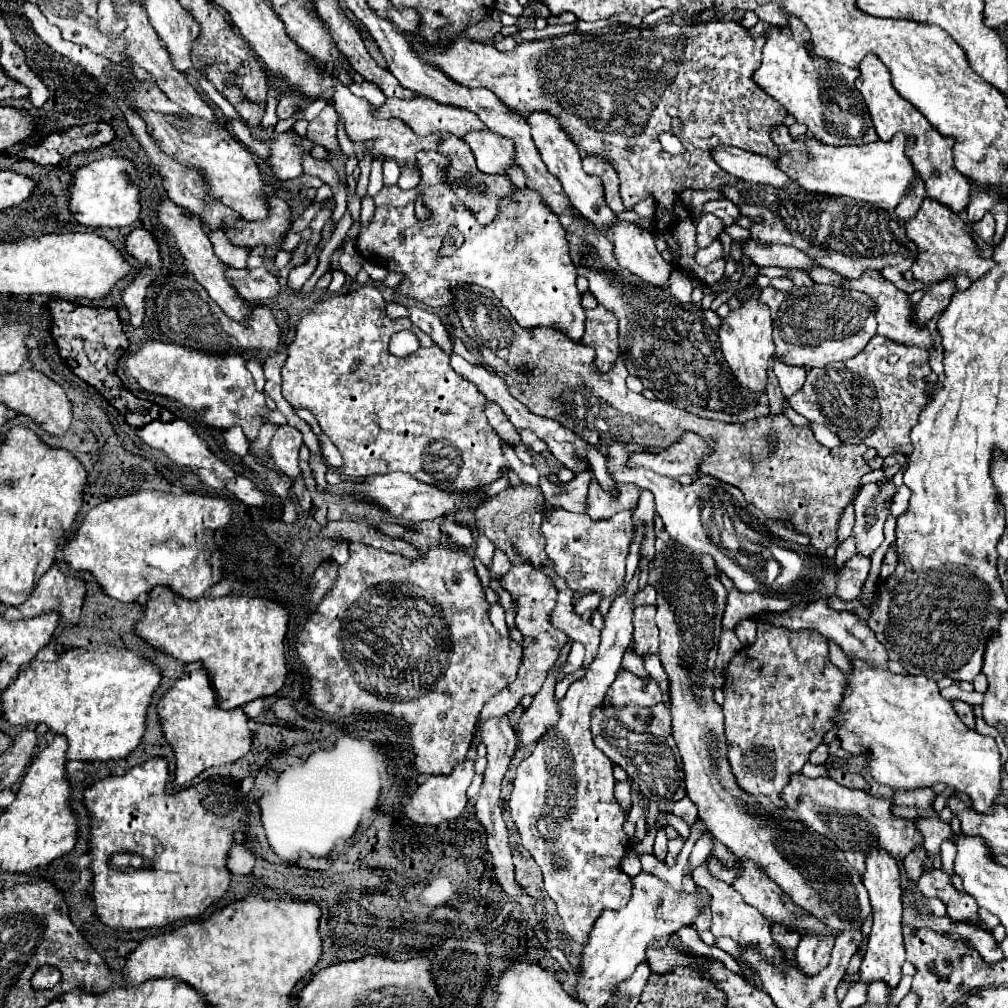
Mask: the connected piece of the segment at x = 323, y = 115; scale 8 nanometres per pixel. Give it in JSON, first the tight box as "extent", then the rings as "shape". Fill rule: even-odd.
{"extent":[307,103,341,151],"shape":[[[331,103],[309,123],[307,137],[313,139],[313,143],[327,147],[329,151],[341,151],[337,141],[337,113],[331,107]]]}

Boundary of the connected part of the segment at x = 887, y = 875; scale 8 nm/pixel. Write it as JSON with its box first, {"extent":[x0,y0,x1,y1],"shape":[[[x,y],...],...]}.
{"extent":[859,851,905,989],"shape":[[[871,851],[867,855],[867,869],[863,873],[863,885],[869,891],[871,907],[873,907],[873,929],[869,935],[867,953],[863,957],[861,969],[859,969],[859,981],[875,981],[881,979],[889,985],[889,989],[895,989],[901,981],[901,965],[905,961],[905,947],[903,947],[903,935],[901,935],[901,873],[897,867],[897,861],[887,855],[887,851]]]}

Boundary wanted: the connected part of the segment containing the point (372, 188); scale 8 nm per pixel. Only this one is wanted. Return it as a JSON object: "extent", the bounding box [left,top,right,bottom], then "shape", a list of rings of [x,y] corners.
{"extent":[367,159,384,196],"shape":[[[374,159],[371,163],[367,194],[375,196],[384,186],[383,183],[383,159]]]}

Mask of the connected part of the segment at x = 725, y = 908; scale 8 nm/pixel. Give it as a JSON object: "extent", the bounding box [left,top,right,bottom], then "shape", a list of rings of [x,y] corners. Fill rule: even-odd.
{"extent":[695,867,785,963],"shape":[[[697,867],[695,869],[695,883],[699,887],[705,887],[709,889],[711,893],[711,913],[713,913],[713,923],[711,923],[711,933],[715,937],[731,937],[735,943],[755,943],[759,947],[759,951],[771,961],[771,963],[781,963],[785,959],[785,953],[779,949],[779,945],[773,941],[771,933],[769,933],[769,923],[767,919],[763,919],[763,915],[759,915],[759,911],[755,911],[755,907],[743,903],[743,897],[729,885],[729,883],[723,883],[715,877],[711,877],[711,873],[707,871],[707,867]]]}

